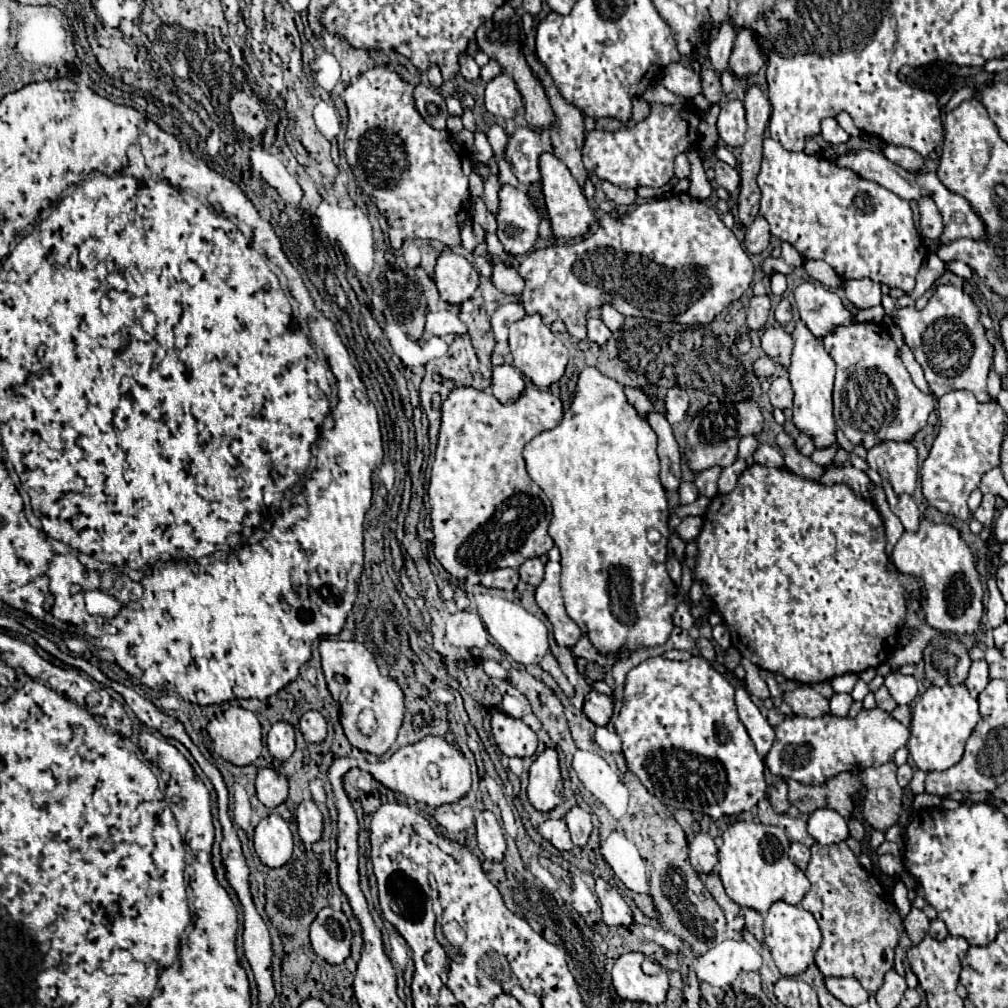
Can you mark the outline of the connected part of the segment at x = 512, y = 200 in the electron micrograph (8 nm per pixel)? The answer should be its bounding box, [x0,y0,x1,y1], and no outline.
[497,185,539,255]

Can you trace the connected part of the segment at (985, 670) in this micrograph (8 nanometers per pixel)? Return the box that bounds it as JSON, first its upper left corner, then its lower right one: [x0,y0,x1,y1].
[965,659,989,697]

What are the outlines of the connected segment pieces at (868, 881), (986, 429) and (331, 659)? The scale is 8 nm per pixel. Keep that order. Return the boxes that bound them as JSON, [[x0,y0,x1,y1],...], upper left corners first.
[[801,841,903,993],[921,391,1005,519],[319,639,405,757]]

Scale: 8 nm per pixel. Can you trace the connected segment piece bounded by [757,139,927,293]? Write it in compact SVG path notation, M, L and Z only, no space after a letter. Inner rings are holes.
M773 139L763 141L763 165L759 173L761 211L771 225L771 235L791 243L803 259L823 259L841 279L869 277L877 283L897 287L911 293L915 287L915 275L923 263L927 251L913 225L913 211L905 199L887 191L875 181L859 177L849 167L839 167L823 157L807 153L791 153Z

